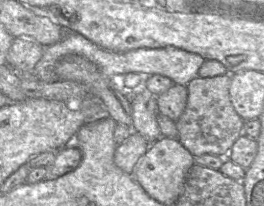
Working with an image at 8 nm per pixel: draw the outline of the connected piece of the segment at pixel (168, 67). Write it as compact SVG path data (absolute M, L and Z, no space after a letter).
M66 31L66 34L60 41L49 46L44 46L43 55L31 71L30 75L42 80L60 80L54 78L54 67L60 59L67 55L83 56L96 64L104 74L116 77L118 80L120 77L130 72L139 73L144 77L160 74L170 78L175 84L186 86L193 78L198 76L198 70L205 61L199 54L173 46L162 48L138 48L127 52L113 52L101 48L76 31Z

